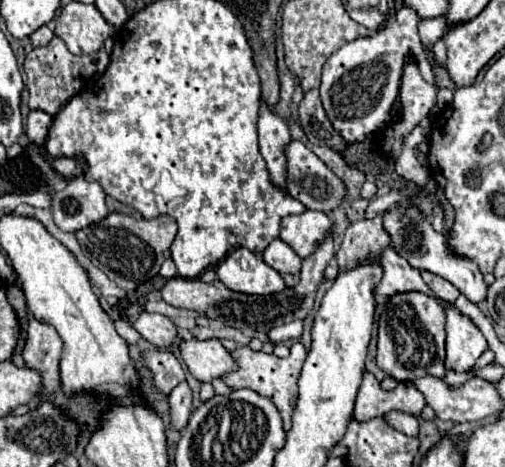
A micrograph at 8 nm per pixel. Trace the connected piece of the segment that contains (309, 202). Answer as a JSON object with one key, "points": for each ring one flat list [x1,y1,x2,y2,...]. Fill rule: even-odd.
{"points":[[292,139,288,147,284,147,284,155,288,163,288,171,286,171,288,195,302,201,306,209,314,209,314,211,332,211,334,207,338,207,342,197,346,195,346,189,342,181,324,165,324,161,316,153,312,153,304,143]]}

